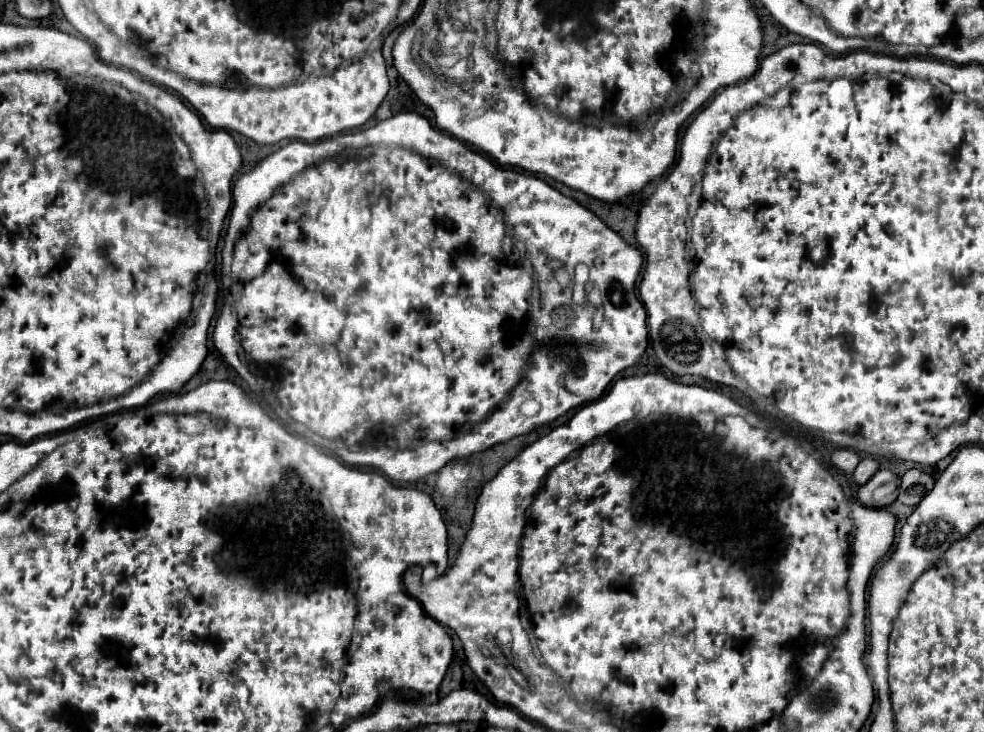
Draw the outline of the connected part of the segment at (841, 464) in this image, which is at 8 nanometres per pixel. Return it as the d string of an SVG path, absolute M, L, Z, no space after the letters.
M836 449L832 453L832 463L838 469L842 469L844 473L852 473L856 469L856 465L860 463L860 459L862 457L856 451L852 451L852 449Z

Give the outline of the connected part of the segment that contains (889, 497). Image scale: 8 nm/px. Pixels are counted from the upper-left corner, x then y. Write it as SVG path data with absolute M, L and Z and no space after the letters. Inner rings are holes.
M880 469L868 483L858 491L858 501L866 507L888 507L896 501L900 477L888 469Z

